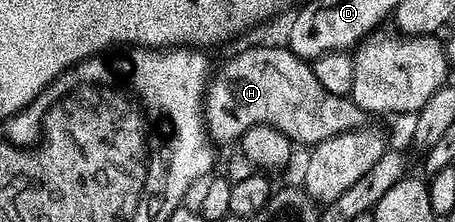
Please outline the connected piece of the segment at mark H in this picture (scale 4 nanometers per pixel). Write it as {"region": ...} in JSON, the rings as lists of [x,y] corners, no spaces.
{"region":[[[287,46],[280,47],[248,47],[228,59],[220,68],[215,68],[209,78],[208,89],[204,93],[204,125],[208,128],[208,138],[213,144],[235,144],[254,125],[270,125],[282,129],[293,144],[308,143],[315,145],[335,135],[347,131],[355,131],[365,126],[366,113],[353,99],[346,95],[330,93],[330,89],[322,86],[322,81],[314,77],[309,60],[299,59]]]}

